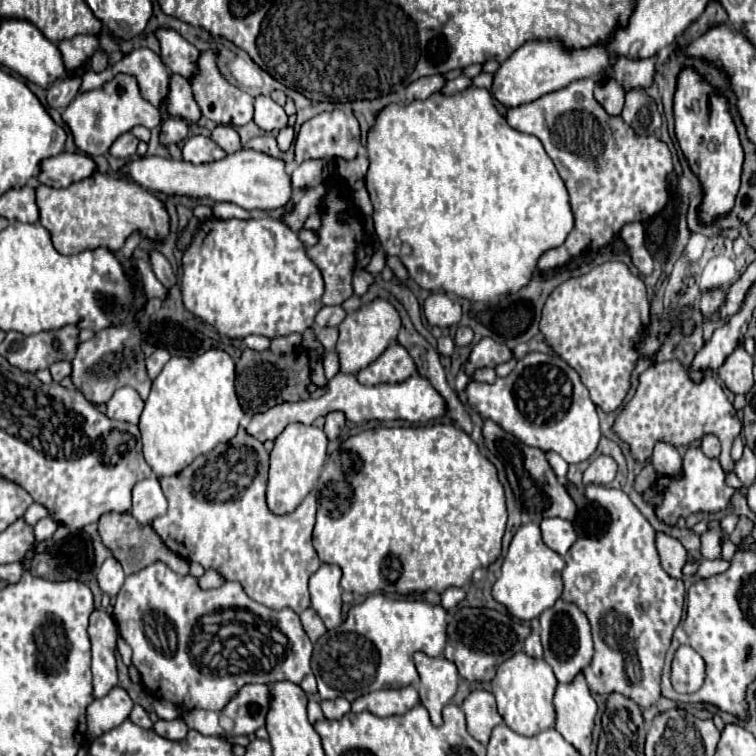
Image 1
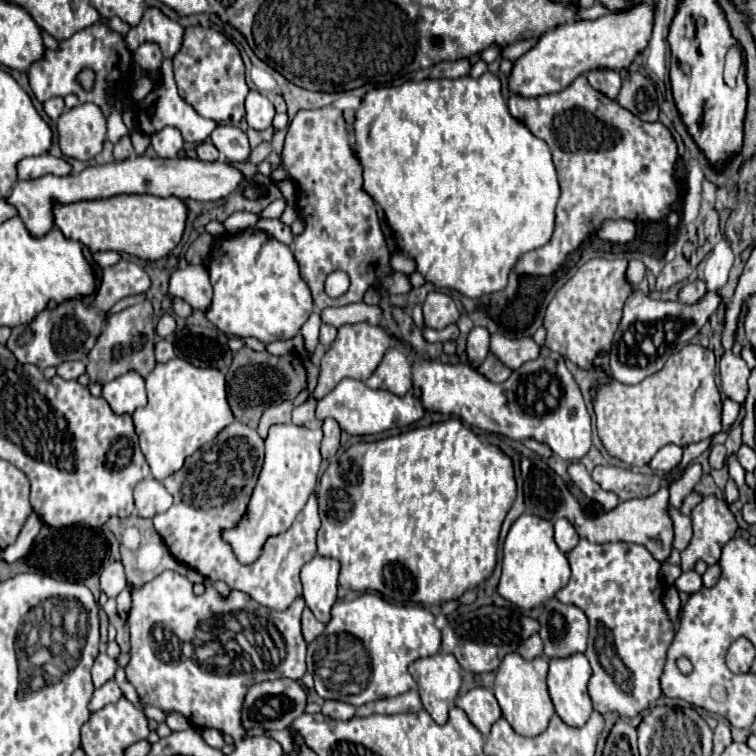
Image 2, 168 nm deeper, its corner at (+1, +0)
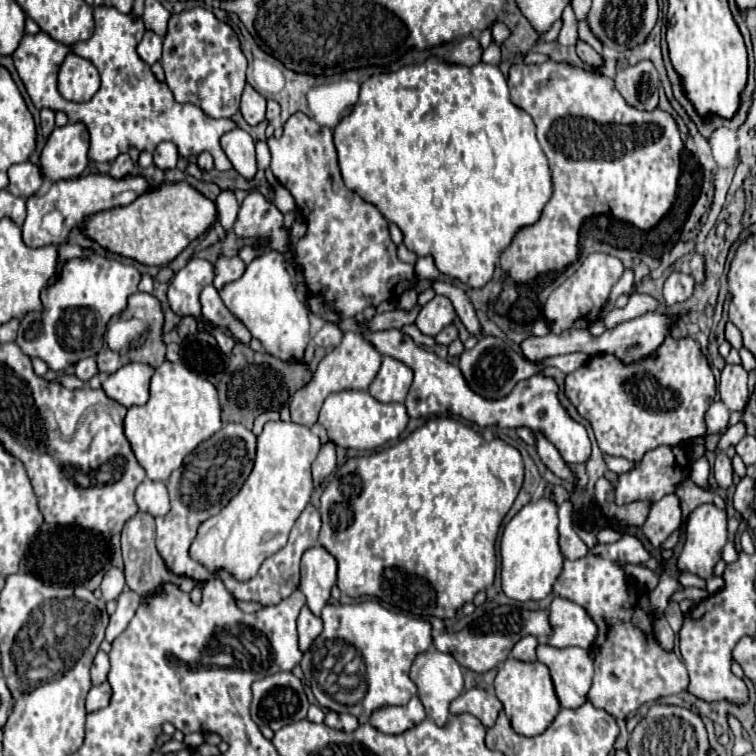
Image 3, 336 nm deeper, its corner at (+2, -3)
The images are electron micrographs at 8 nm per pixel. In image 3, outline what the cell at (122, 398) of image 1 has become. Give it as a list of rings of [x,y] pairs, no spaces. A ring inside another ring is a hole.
[[[127,363],[103,381],[103,391],[117,403],[145,405],[149,401],[149,381],[155,369],[147,363]]]

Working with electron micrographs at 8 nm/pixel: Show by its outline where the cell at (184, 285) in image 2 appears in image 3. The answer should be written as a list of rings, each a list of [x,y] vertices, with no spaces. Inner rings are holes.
[[[213,285],[205,287],[201,291],[201,305],[203,305],[203,315],[217,327],[225,327],[231,331],[231,335],[243,343],[249,343],[251,333],[247,331],[247,327],[223,305],[217,289]]]

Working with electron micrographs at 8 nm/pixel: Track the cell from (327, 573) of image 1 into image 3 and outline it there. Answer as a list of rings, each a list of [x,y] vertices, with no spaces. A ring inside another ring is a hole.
[[[313,545],[311,549],[307,549],[307,553],[303,553],[303,557],[301,557],[299,589],[307,597],[307,607],[311,609],[311,613],[321,615],[321,609],[327,605],[329,591],[335,585],[335,581],[337,581],[337,561],[335,561],[335,557],[331,553],[327,553],[327,549],[323,549],[323,545]]]

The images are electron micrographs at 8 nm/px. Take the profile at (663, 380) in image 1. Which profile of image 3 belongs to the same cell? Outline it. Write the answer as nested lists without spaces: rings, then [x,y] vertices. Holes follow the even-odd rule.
[[[667,337],[667,341],[659,345],[659,357],[655,357],[655,361],[639,361],[639,365],[623,365],[623,361],[611,357],[611,353],[593,355],[587,363],[565,377],[565,395],[575,405],[577,413],[591,423],[603,453],[639,461],[649,449],[659,445],[677,445],[683,439],[705,435],[703,417],[715,397],[715,377],[697,341],[691,337]]]

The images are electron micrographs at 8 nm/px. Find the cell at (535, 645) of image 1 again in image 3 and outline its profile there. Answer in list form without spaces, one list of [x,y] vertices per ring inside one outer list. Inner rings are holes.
[[[523,637],[521,641],[515,643],[515,647],[511,651],[511,657],[519,659],[519,661],[537,661],[535,647],[537,647],[537,639],[535,637]]]

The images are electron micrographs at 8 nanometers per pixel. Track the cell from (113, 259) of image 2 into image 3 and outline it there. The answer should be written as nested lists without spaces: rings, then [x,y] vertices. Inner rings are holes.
[[[64,243],[59,246],[58,250],[58,261],[65,262],[75,257],[83,256],[83,248],[77,245],[71,245]]]

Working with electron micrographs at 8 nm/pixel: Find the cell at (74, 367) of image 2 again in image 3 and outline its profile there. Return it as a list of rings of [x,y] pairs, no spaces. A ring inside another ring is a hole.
[[[87,357],[83,361],[77,363],[77,369],[75,369],[75,375],[81,379],[81,381],[89,381],[93,375],[97,375],[97,363],[93,357]]]

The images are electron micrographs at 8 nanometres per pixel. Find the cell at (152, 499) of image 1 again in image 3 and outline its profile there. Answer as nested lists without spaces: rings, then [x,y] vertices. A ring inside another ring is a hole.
[[[145,479],[137,491],[135,491],[135,501],[139,505],[139,511],[151,513],[153,517],[165,515],[169,511],[169,495],[167,487],[161,481],[151,481]]]

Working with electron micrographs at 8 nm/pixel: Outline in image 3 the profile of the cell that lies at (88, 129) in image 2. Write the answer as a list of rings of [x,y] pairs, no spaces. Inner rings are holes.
[[[67,123],[65,127],[55,129],[39,157],[43,179],[55,183],[79,177],[89,163],[87,149],[89,133],[83,123]]]

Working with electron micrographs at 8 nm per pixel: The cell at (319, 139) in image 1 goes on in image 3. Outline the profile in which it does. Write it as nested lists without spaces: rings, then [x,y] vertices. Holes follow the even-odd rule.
[[[295,113],[287,119],[283,127],[283,135],[271,137],[271,171],[281,181],[283,187],[295,197],[297,207],[301,209],[307,221],[307,235],[297,241],[297,259],[305,269],[307,285],[311,293],[323,293],[327,305],[335,305],[335,309],[343,315],[359,315],[365,307],[377,307],[381,301],[395,301],[401,293],[411,289],[417,281],[415,267],[403,263],[397,257],[397,245],[389,235],[389,221],[381,215],[381,211],[363,199],[351,199],[351,191],[345,187],[337,163],[337,151],[333,145],[333,131],[329,127],[319,125],[315,119],[305,113]]]

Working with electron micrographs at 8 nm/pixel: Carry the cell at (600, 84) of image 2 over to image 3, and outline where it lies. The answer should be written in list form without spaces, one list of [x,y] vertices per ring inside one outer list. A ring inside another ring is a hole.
[[[577,41],[577,45],[575,45],[575,49],[577,49],[577,55],[583,59],[583,63],[589,63],[589,65],[601,65],[601,61],[603,61],[603,57],[589,45],[589,43],[585,43],[585,41]]]

